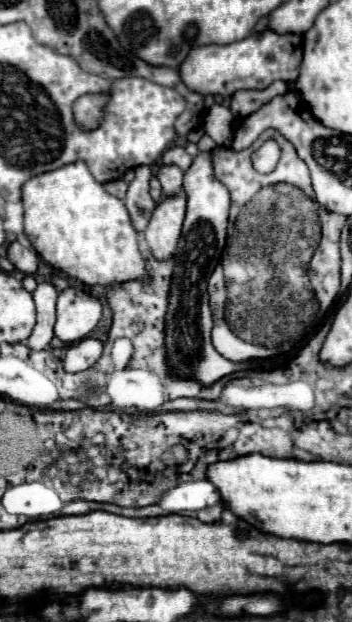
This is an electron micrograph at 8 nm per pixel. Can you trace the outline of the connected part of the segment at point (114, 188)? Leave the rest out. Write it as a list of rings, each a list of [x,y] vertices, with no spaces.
[[[118,179],[117,181],[111,181],[105,185],[105,189],[108,193],[123,199],[126,195],[128,184],[123,181],[123,179]]]

